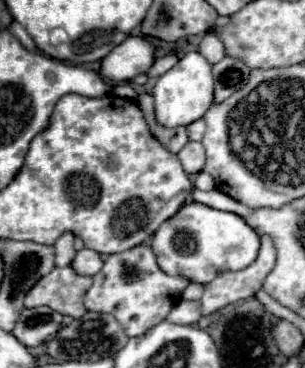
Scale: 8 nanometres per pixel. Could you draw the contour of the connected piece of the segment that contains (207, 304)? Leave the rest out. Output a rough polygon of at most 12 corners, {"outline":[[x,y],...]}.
{"outline":[[268,235],[256,261],[240,273],[218,273],[200,299],[210,315],[254,297],[272,271],[276,251]]}

